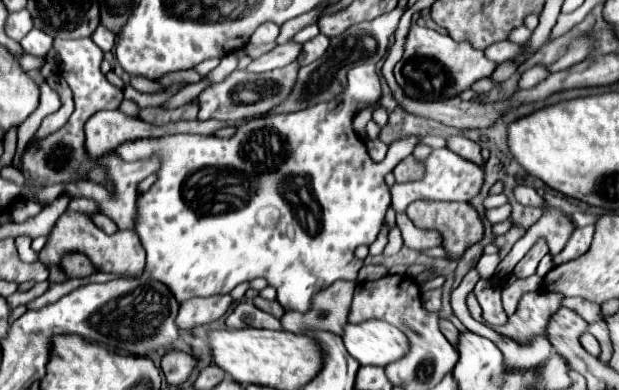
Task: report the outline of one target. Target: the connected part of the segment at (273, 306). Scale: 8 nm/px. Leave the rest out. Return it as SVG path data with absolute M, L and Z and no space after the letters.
M257 296L257 298L253 298L253 304L255 304L257 308L261 308L261 310L265 310L265 312L273 314L275 318L281 318L281 316L285 314L285 310L281 308L281 304L279 304L277 300L265 300L265 298Z

